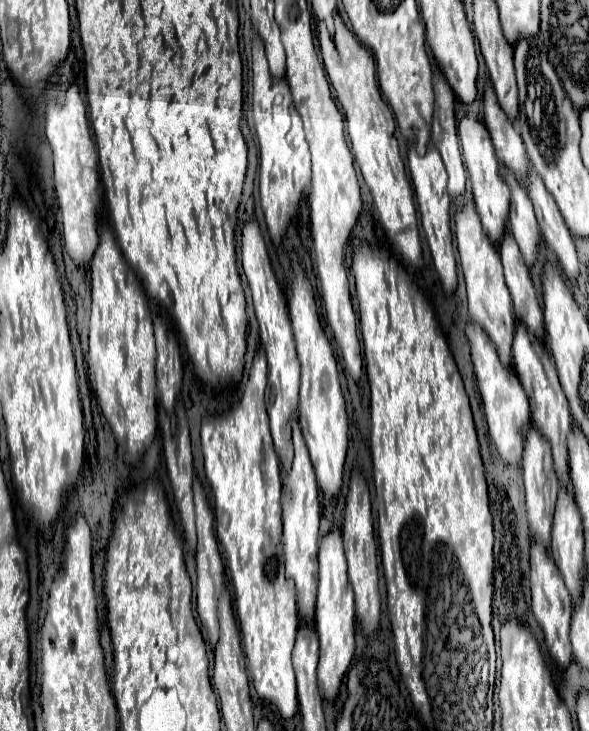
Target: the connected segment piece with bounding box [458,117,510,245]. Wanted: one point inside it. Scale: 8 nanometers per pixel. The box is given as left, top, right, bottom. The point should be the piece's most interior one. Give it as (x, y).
(491, 196)

